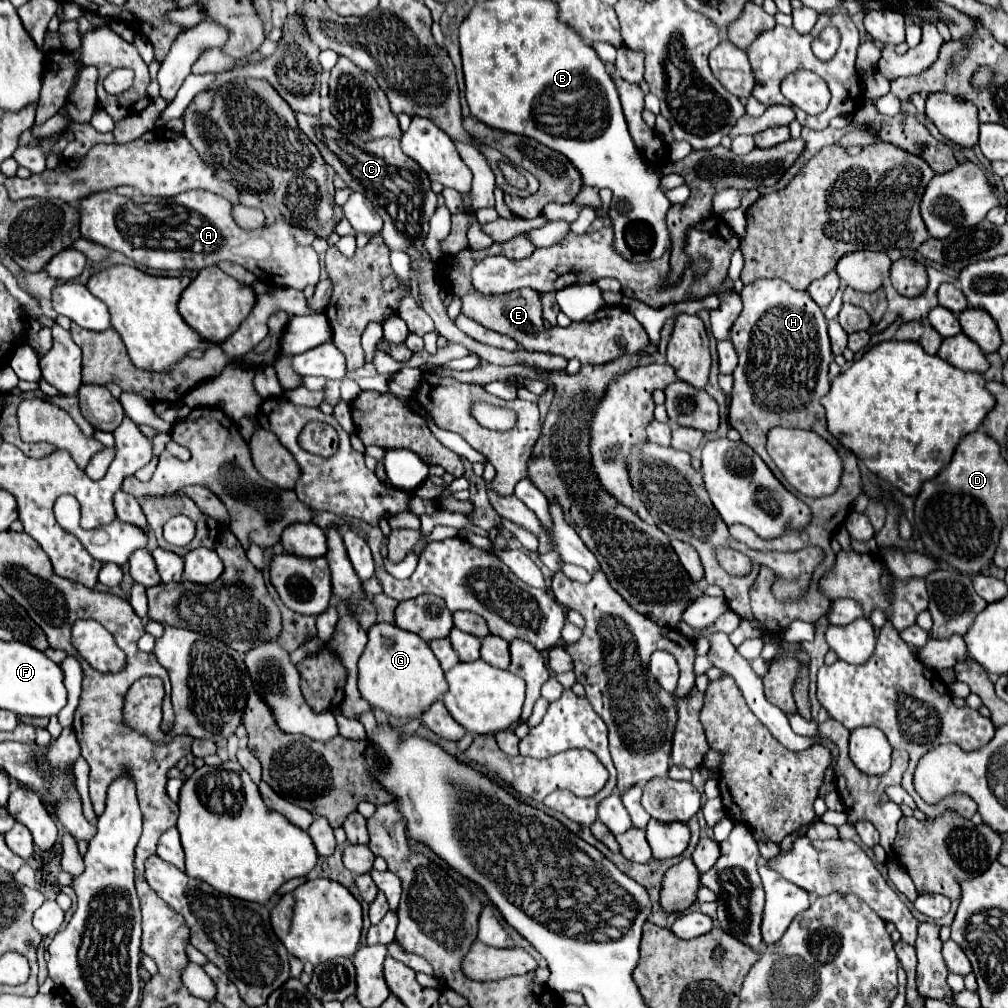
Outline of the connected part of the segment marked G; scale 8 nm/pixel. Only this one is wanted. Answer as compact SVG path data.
M374 624L368 630L368 644L358 662L358 690L374 708L396 718L412 718L414 714L422 714L436 698L448 692L448 684L440 662L420 636L400 630L394 624Z

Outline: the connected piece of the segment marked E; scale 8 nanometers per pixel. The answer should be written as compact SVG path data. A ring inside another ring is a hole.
M522 233L490 248L490 250L476 252L476 250L468 248L468 250L460 252L458 256L444 258L444 262L440 260L440 274L448 276L452 292L462 298L462 312L466 316L470 316L484 328L490 328L498 334L514 338L522 348L528 348L530 352L552 352L556 356L564 356L566 360L578 358L582 364L600 366L600 364L608 364L608 362L620 358L622 354L640 354L650 344L648 334L642 328L642 324L624 306L604 306L602 310L588 316L586 320L572 322L568 328L560 328L560 326L546 328L542 322L542 304L538 292L530 290L530 288L522 288L522 290L508 292L508 294L484 296L472 286L470 270L474 266L474 258L484 258L490 252L499 252L510 259L522 260L529 257L534 250L534 244ZM618 336L622 336L626 340L624 348L614 342Z

